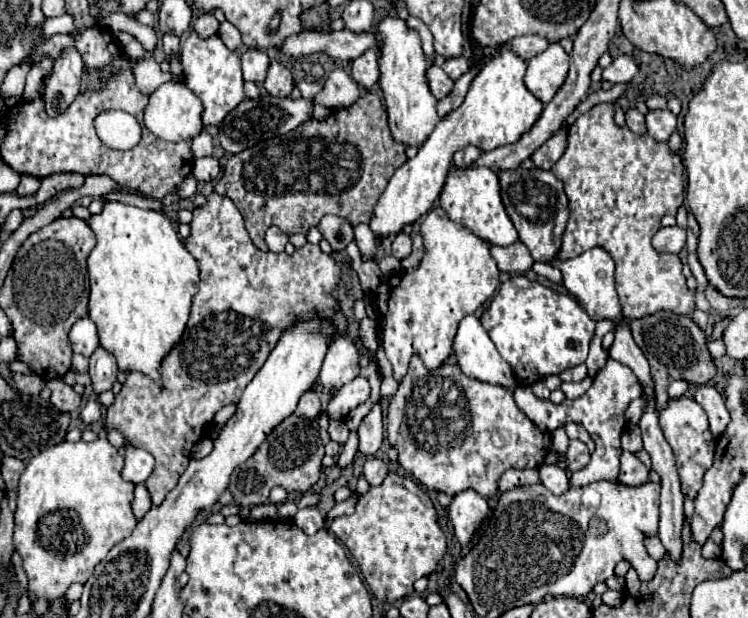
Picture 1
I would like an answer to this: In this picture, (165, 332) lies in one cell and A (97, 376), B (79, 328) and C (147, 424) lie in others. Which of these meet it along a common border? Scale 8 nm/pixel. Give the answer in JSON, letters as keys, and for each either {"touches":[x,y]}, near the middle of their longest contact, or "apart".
{"A":{"touches":[112,354]},"B":{"touches":[96,329]},"C":{"touches":[187,320]}}

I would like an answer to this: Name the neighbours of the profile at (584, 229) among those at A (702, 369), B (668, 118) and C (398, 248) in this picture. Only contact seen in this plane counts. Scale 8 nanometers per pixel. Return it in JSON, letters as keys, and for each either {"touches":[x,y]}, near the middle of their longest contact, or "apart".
{"A":{"touches":[657,312]},"B":{"touches":[654,138]},"C":"apart"}

